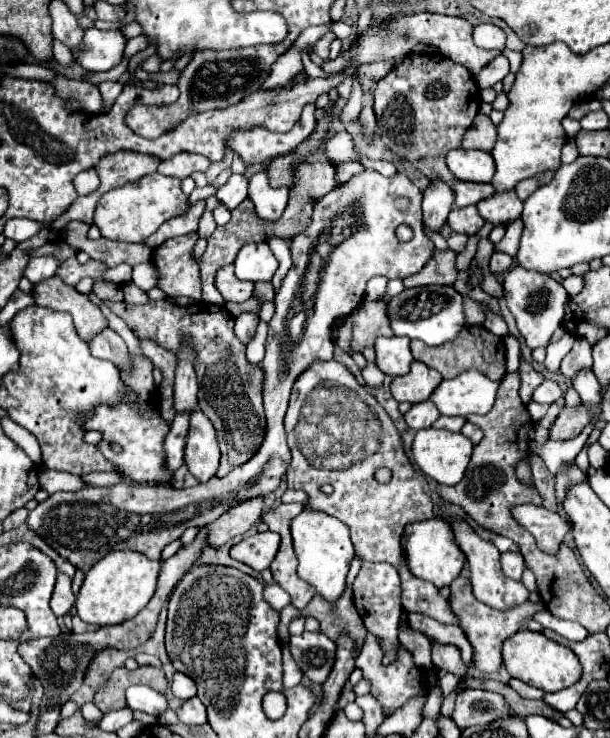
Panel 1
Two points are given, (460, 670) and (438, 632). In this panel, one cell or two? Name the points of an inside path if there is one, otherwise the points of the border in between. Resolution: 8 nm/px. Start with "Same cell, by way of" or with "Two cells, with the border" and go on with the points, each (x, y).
Two cells, with the border (432, 642), (456, 645), (460, 649), (462, 660), (468, 664)

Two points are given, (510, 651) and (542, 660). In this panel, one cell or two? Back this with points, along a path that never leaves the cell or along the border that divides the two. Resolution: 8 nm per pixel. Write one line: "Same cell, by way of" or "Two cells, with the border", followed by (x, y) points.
Same cell, by way of (527, 650)

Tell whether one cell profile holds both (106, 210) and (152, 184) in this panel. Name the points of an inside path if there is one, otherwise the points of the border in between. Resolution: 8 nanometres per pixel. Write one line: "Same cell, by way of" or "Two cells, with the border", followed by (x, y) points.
Same cell, by way of (130, 197)

